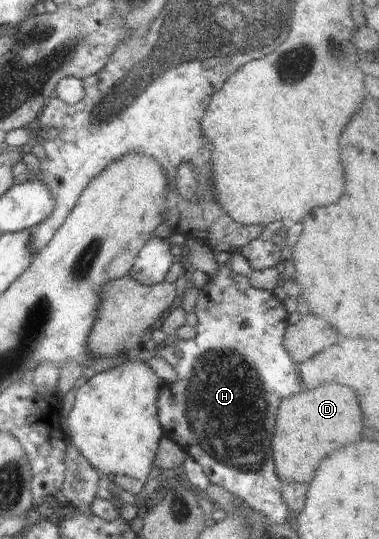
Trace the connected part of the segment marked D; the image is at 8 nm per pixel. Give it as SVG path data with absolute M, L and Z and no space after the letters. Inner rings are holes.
M320 385L320 389L306 389L294 397L280 401L276 411L273 460L277 476L294 483L310 483L322 459L346 443L362 439L362 409L354 389L344 385ZM308 435L308 439L304 439ZM322 439L322 441L320 441ZM328 453L328 455L326 455Z

